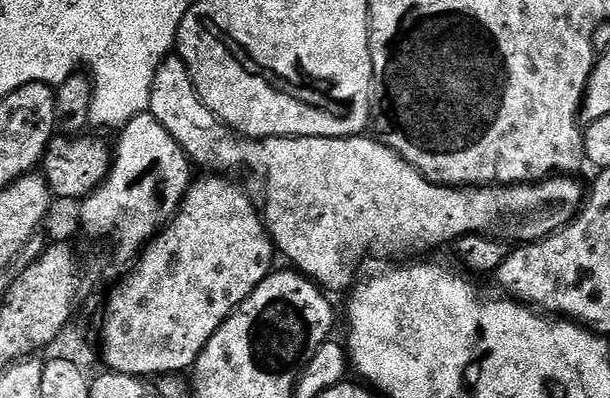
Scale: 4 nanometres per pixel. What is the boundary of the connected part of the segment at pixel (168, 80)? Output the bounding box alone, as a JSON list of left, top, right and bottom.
[148,53,587,294]

